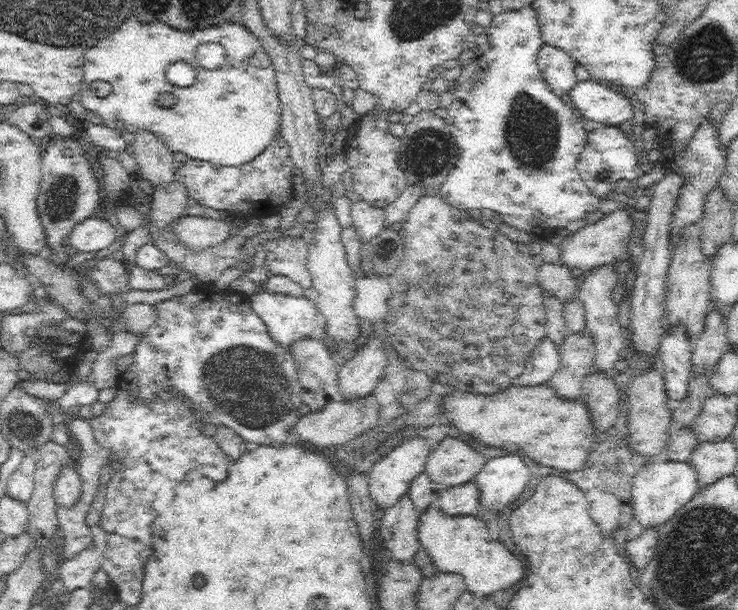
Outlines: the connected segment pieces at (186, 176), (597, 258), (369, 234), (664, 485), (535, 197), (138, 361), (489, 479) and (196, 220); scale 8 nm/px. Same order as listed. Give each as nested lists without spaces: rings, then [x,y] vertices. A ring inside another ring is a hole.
[[[276,131],[268,146],[249,161],[235,165],[219,165],[215,162],[188,156],[173,172],[173,181],[180,182],[184,191],[198,204],[216,210],[242,212],[246,216],[260,218],[277,214],[294,198],[294,168],[289,146],[282,133]]]
[[[618,209],[610,214],[605,214],[592,224],[586,224],[584,228],[566,236],[560,242],[562,261],[570,267],[582,270],[590,269],[602,264],[610,264],[616,259],[626,257],[627,247],[629,246],[630,236],[634,232],[634,218],[632,212]]]
[[[364,200],[351,204],[352,228],[358,236],[358,244],[368,244],[374,236],[387,228],[387,211]]]
[[[667,459],[658,462],[646,461],[638,468],[631,480],[631,498],[635,517],[643,525],[660,525],[668,520],[685,502],[688,502],[700,488],[696,465],[691,459]]]
[[[531,1],[518,10],[504,10],[503,13],[493,16],[490,26],[482,29],[485,33],[485,42],[487,43],[485,44],[484,50],[478,54],[477,61],[479,68],[474,71],[466,83],[462,83],[456,88],[454,100],[446,110],[444,120],[448,127],[450,127],[452,135],[454,135],[454,138],[457,140],[459,158],[438,190],[438,193],[443,197],[444,203],[457,210],[478,214],[478,210],[490,209],[498,213],[501,221],[527,233],[532,230],[544,232],[546,226],[541,226],[541,224],[548,224],[550,229],[566,228],[571,221],[578,219],[584,220],[589,214],[596,212],[600,207],[600,199],[592,197],[592,195],[587,192],[586,186],[580,181],[575,169],[577,158],[585,145],[586,131],[584,130],[583,124],[580,123],[576,112],[568,106],[568,102],[564,102],[562,97],[547,85],[542,71],[537,65],[537,50],[540,48],[540,45],[544,43],[540,26],[538,11],[534,9]]]
[[[210,286],[174,297],[158,304],[158,318],[143,334],[134,350],[130,370],[134,378],[128,384],[148,399],[166,385],[176,385],[192,399],[202,422],[224,423],[245,442],[259,445],[285,444],[294,426],[302,418],[302,390],[297,378],[297,366],[289,348],[269,332],[267,325],[250,307],[250,296],[244,293],[217,293]]]
[[[520,454],[487,457],[474,479],[482,489],[481,505],[496,513],[503,510],[523,492],[530,472]]]
[[[204,216],[185,217],[178,226],[180,239],[195,248],[214,246],[224,242],[232,234],[231,222],[222,218],[204,218]]]

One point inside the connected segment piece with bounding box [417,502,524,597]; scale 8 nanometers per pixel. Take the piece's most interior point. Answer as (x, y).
(462, 543)

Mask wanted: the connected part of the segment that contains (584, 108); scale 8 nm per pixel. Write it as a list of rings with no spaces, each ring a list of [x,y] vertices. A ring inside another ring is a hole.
[[[596,78],[577,80],[567,94],[584,118],[622,124],[633,116],[631,100]]]

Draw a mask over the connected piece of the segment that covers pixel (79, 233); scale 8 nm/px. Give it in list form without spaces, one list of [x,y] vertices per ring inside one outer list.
[[[86,218],[74,226],[69,234],[71,246],[78,251],[102,254],[111,251],[114,244],[121,240],[121,230],[102,218]]]

